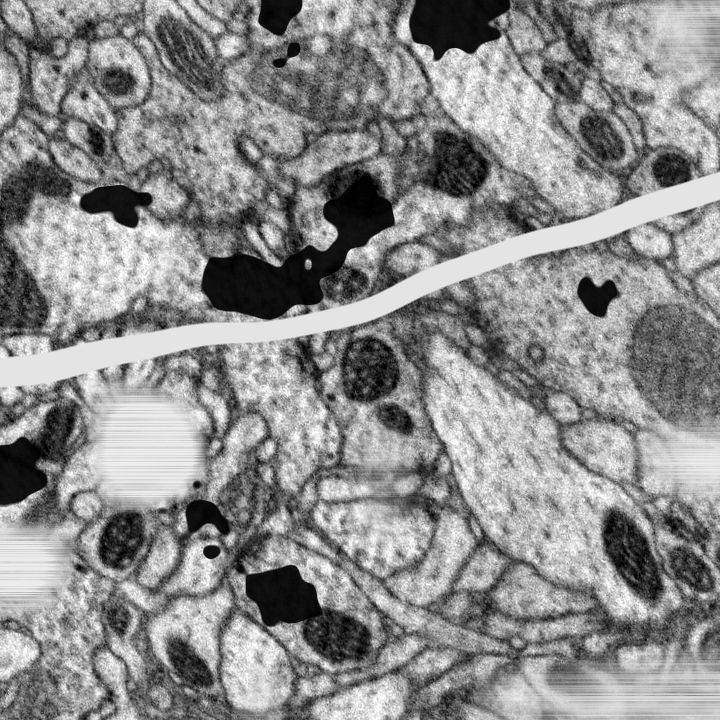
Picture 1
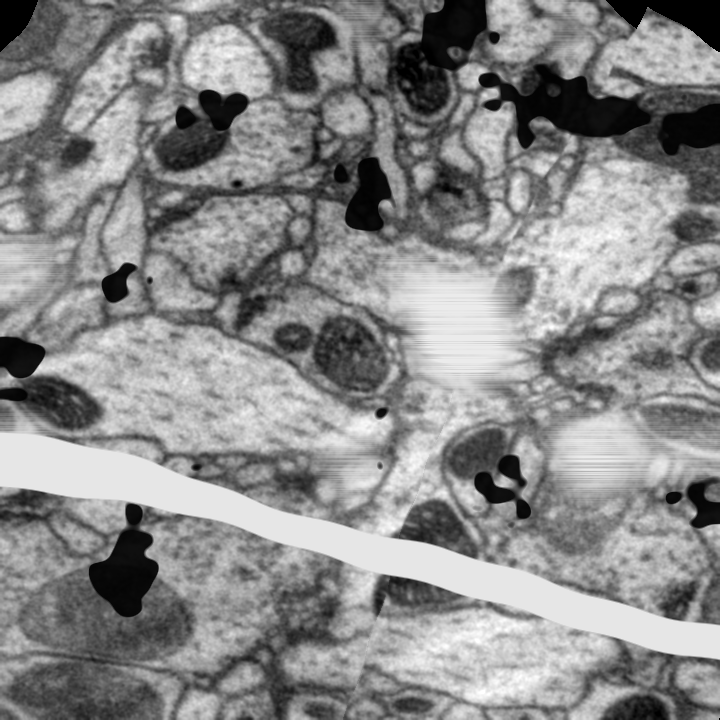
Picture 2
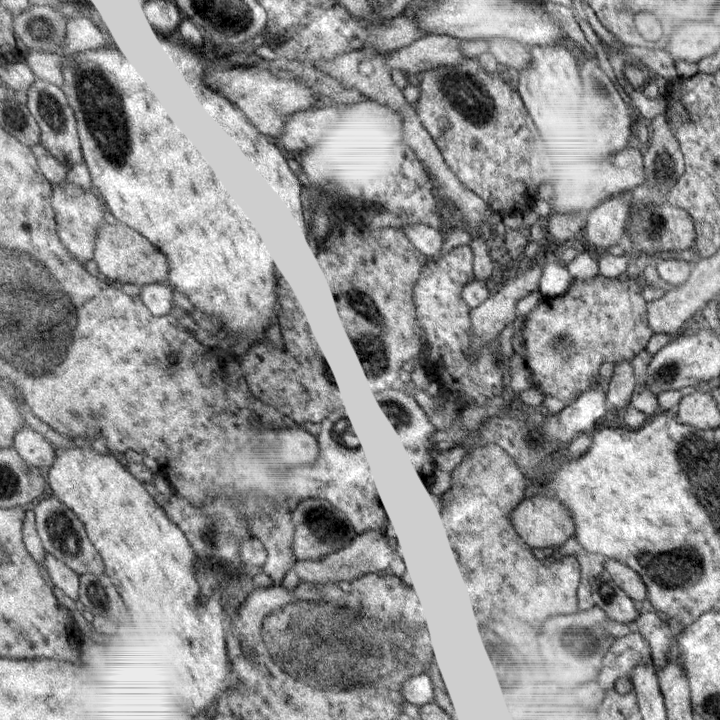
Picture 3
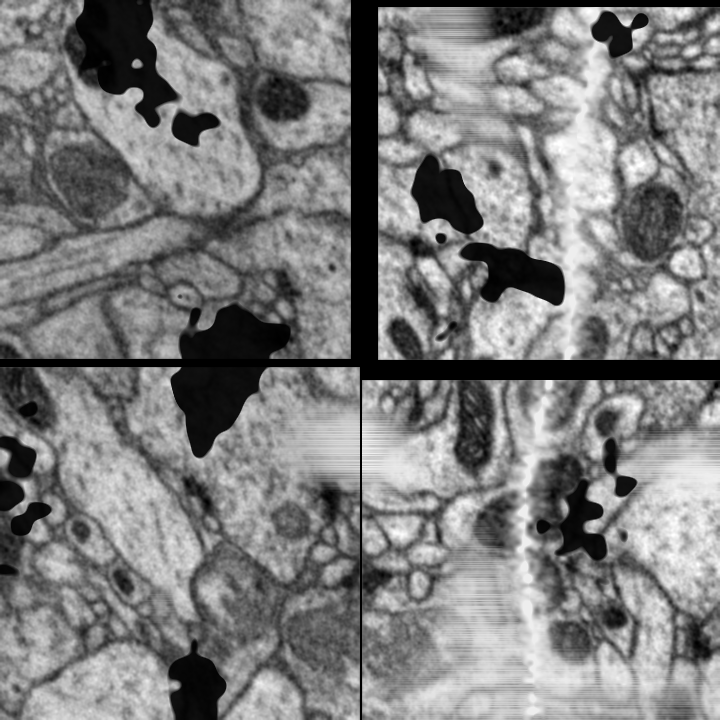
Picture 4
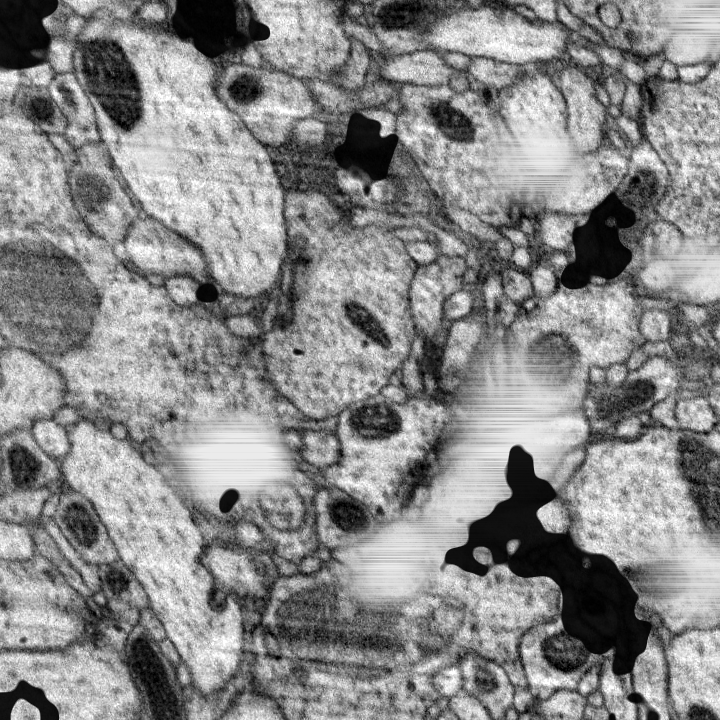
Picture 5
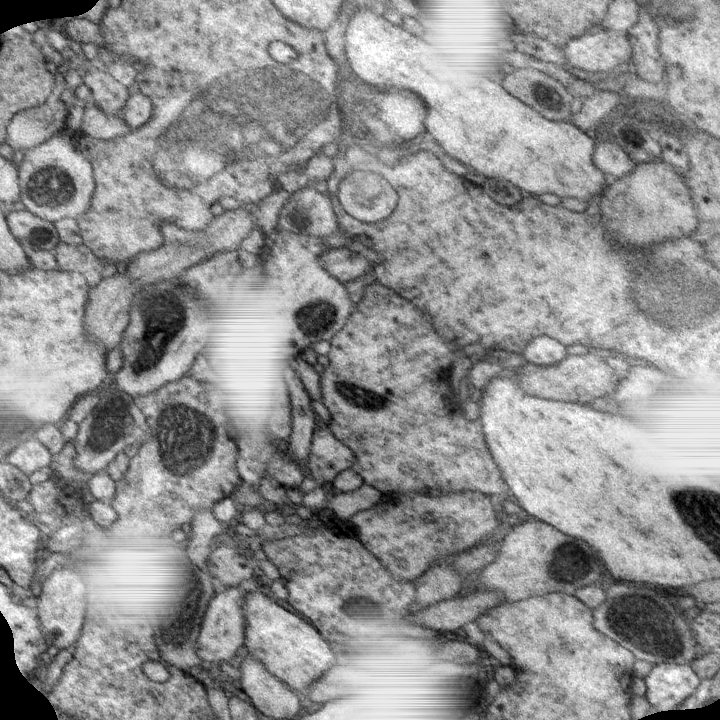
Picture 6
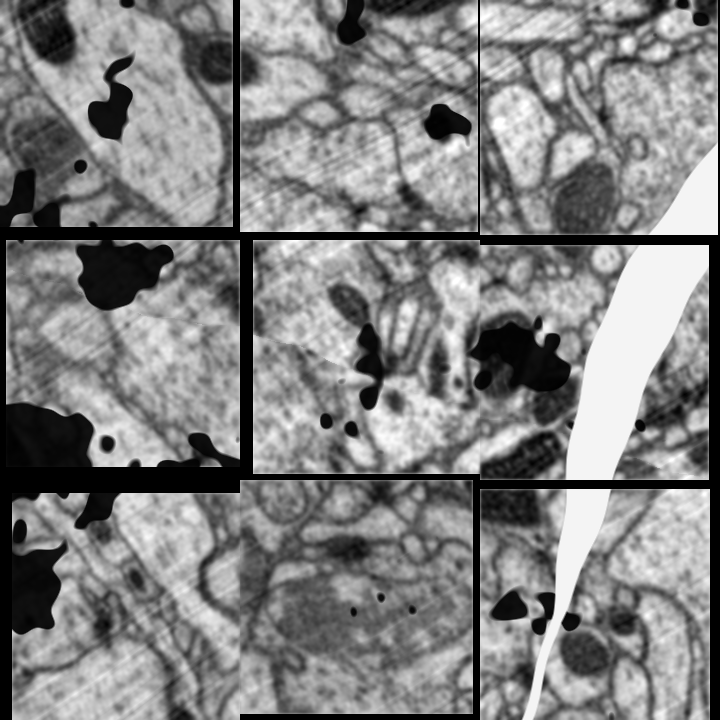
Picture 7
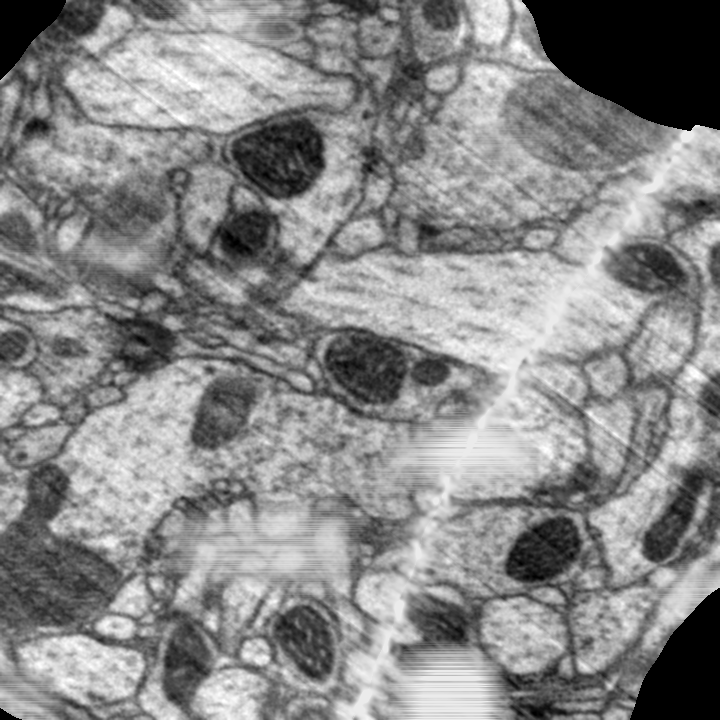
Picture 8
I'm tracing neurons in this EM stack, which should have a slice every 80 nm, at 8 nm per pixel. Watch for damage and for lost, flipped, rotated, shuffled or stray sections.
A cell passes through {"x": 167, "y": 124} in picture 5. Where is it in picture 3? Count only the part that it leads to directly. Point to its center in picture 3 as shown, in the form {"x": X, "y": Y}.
{"x": 163, "y": 166}

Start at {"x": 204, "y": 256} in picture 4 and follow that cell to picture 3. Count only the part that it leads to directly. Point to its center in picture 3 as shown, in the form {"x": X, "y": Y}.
{"x": 123, "y": 254}

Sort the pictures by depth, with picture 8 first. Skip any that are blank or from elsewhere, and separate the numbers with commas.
8, 2, 1, 3, 5, 6, 7, 4

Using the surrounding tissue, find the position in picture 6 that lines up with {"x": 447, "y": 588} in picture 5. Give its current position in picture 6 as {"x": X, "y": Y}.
{"x": 186, "y": 189}

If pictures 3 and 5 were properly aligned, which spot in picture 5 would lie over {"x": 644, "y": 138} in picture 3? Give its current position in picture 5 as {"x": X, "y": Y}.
{"x": 627, "y": 147}

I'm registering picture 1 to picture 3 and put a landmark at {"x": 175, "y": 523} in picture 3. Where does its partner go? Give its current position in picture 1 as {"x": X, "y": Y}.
{"x": 498, "y": 169}

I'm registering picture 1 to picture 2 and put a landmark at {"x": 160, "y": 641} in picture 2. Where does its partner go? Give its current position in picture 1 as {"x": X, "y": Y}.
{"x": 679, "y": 318}

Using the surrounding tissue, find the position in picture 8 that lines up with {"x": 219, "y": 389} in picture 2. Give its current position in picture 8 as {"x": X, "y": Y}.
{"x": 495, "y": 320}

